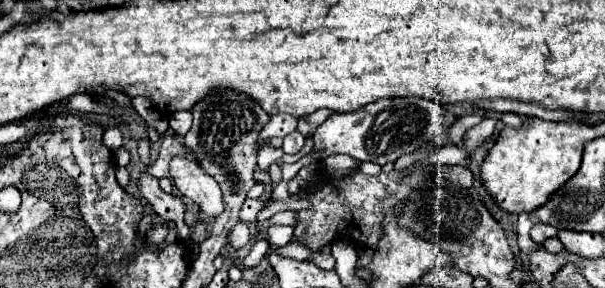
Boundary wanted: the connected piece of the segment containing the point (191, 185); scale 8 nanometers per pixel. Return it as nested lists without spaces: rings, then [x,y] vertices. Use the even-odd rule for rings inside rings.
[[[173,156],[171,160],[171,180],[177,190],[199,204],[207,220],[223,212],[223,200],[219,184],[191,158]]]

